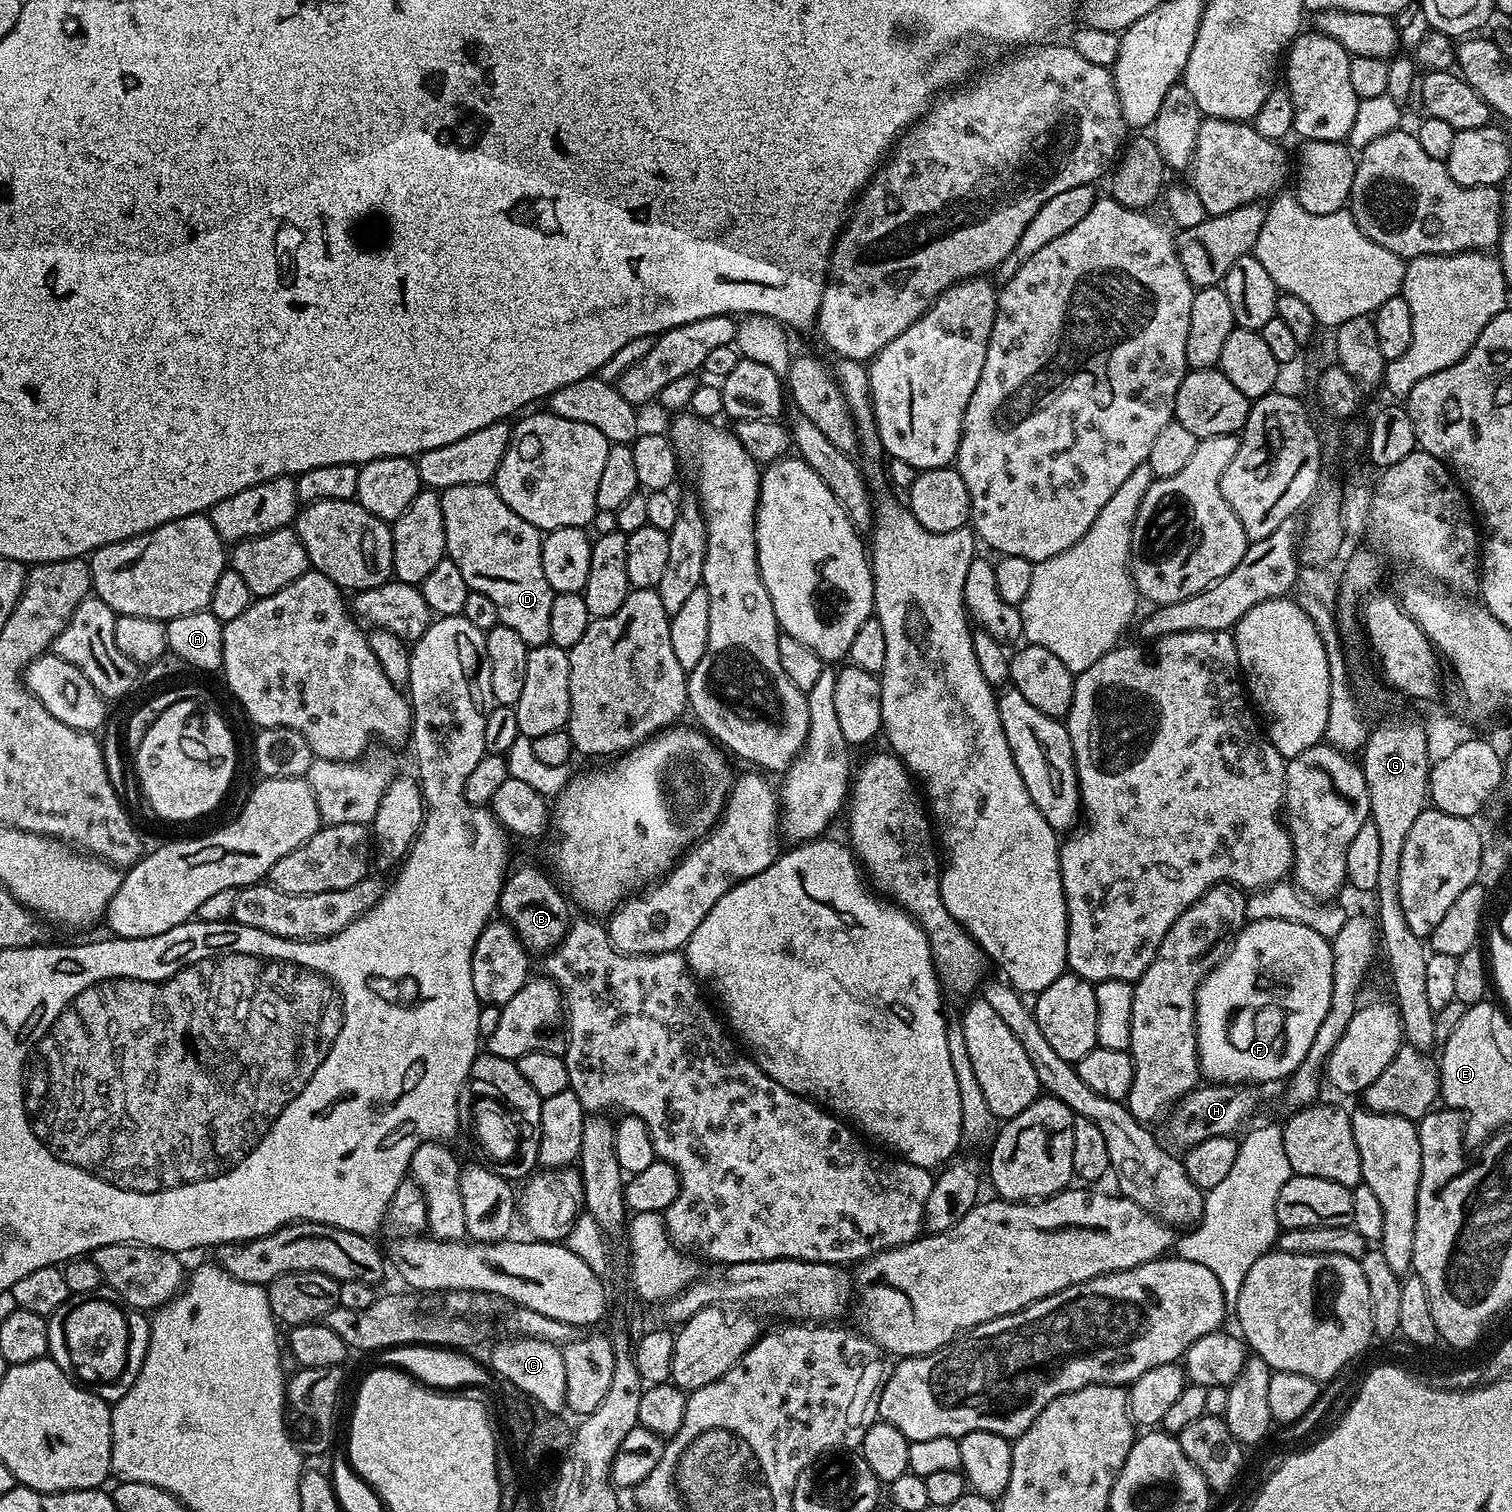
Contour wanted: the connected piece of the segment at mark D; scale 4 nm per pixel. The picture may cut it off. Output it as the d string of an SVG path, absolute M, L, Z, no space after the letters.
M491 483L470 486L450 486L440 492L442 522L446 522L446 556L458 566L470 592L486 594L498 610L500 623L522 638L529 648L537 648L550 641L550 602L554 595L550 582L546 582L546 570L542 570L542 533L530 526L526 518L518 518L506 502L496 493Z

